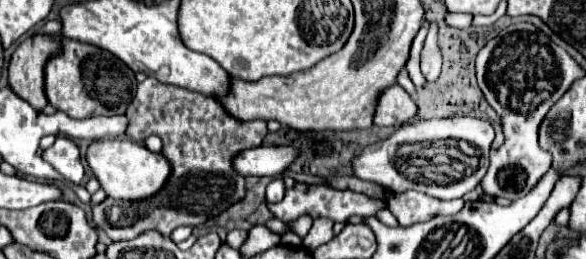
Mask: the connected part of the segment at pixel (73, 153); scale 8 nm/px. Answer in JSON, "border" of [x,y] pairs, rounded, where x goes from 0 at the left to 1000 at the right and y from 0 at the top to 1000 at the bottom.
{"border":[[[96,529],[96,552],[72,591],[72,614],[85,629],[113,699],[123,699],[126,714],[133,714],[143,683],[137,583],[116,529]]]}

